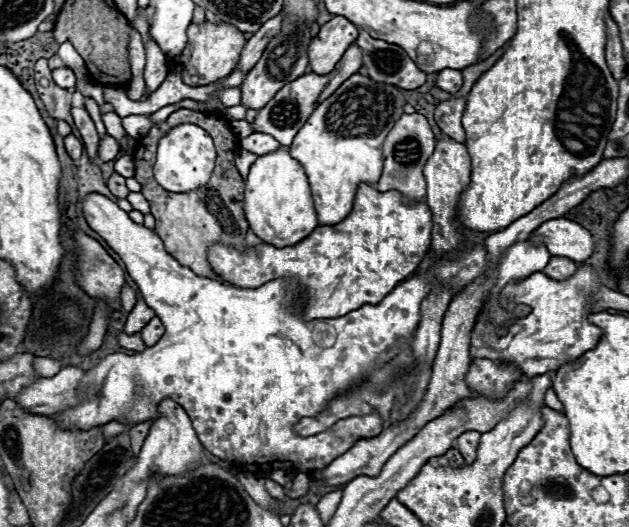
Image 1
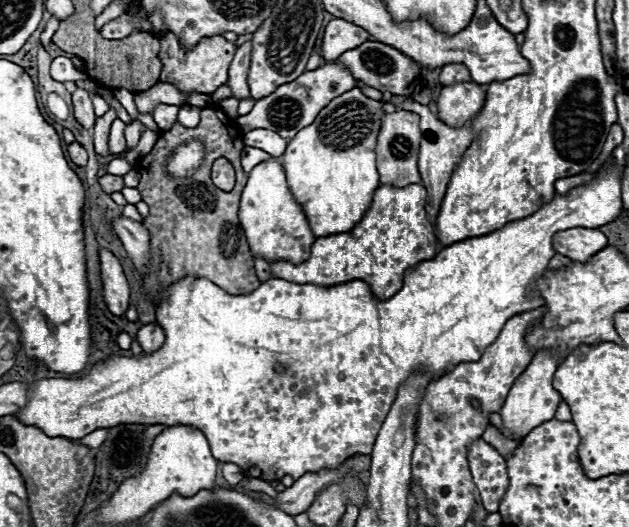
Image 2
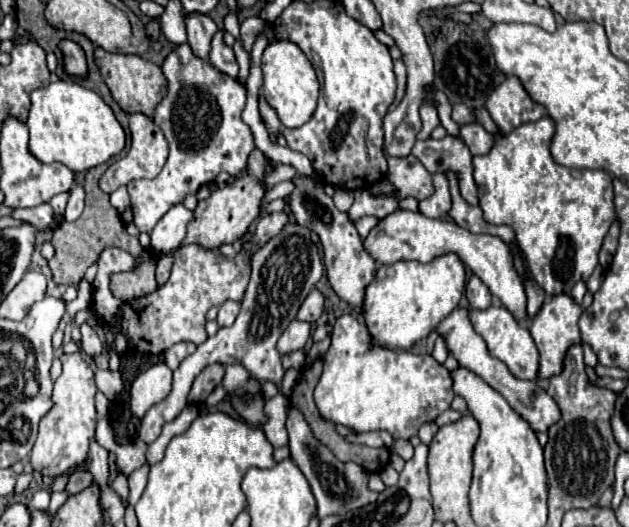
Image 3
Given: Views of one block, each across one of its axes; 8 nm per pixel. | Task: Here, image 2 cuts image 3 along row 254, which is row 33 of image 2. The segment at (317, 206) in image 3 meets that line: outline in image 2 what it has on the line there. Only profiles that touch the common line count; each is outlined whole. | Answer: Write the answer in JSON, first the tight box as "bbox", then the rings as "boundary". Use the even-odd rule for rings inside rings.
{"bbox":[322,18,370,60],"boundary":[[[334,18],[324,28],[322,54],[326,60],[336,60],[346,50],[358,48],[360,44],[364,44],[368,40],[370,40],[370,34],[364,28],[356,26],[354,22],[348,22],[344,18]]]}

